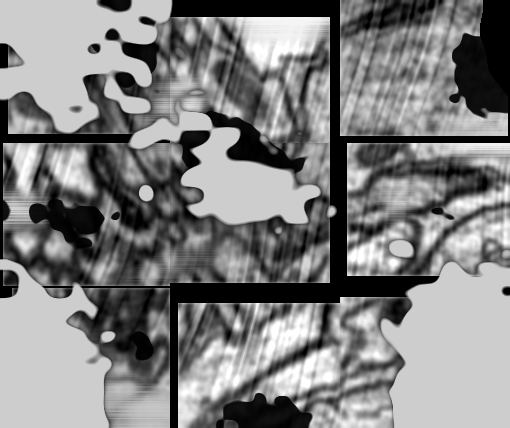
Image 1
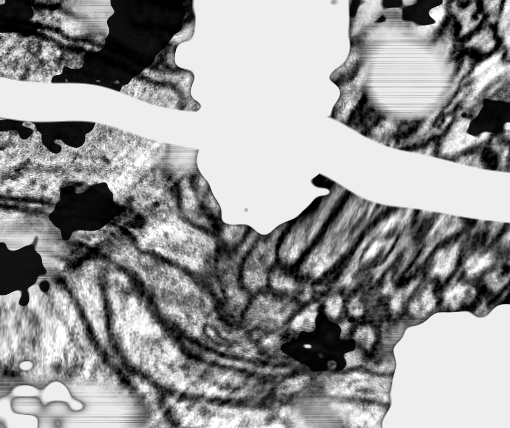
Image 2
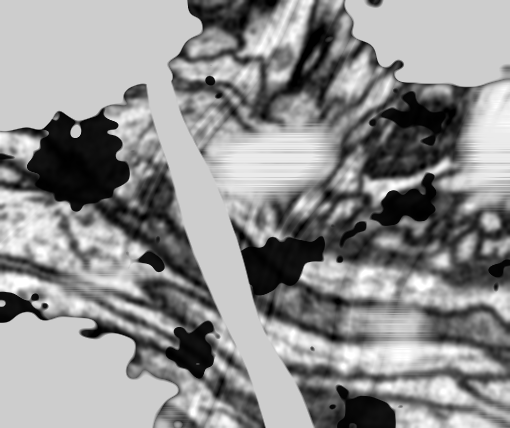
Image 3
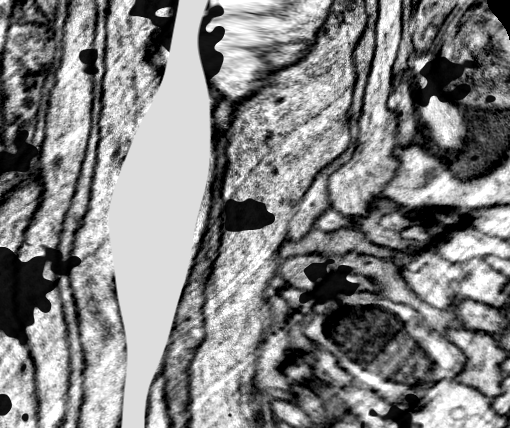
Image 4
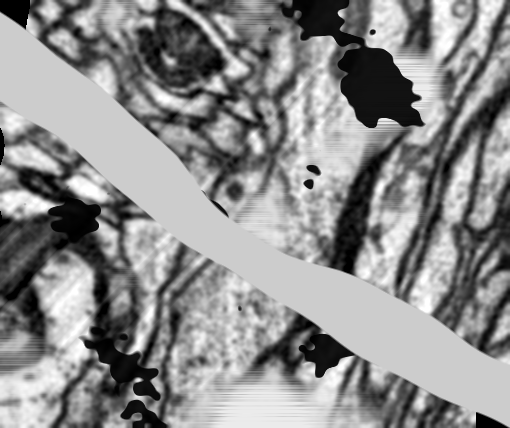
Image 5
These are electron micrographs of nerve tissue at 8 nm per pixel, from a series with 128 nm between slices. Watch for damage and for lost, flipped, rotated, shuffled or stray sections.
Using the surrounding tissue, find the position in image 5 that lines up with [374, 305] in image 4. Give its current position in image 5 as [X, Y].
[191, 91]

